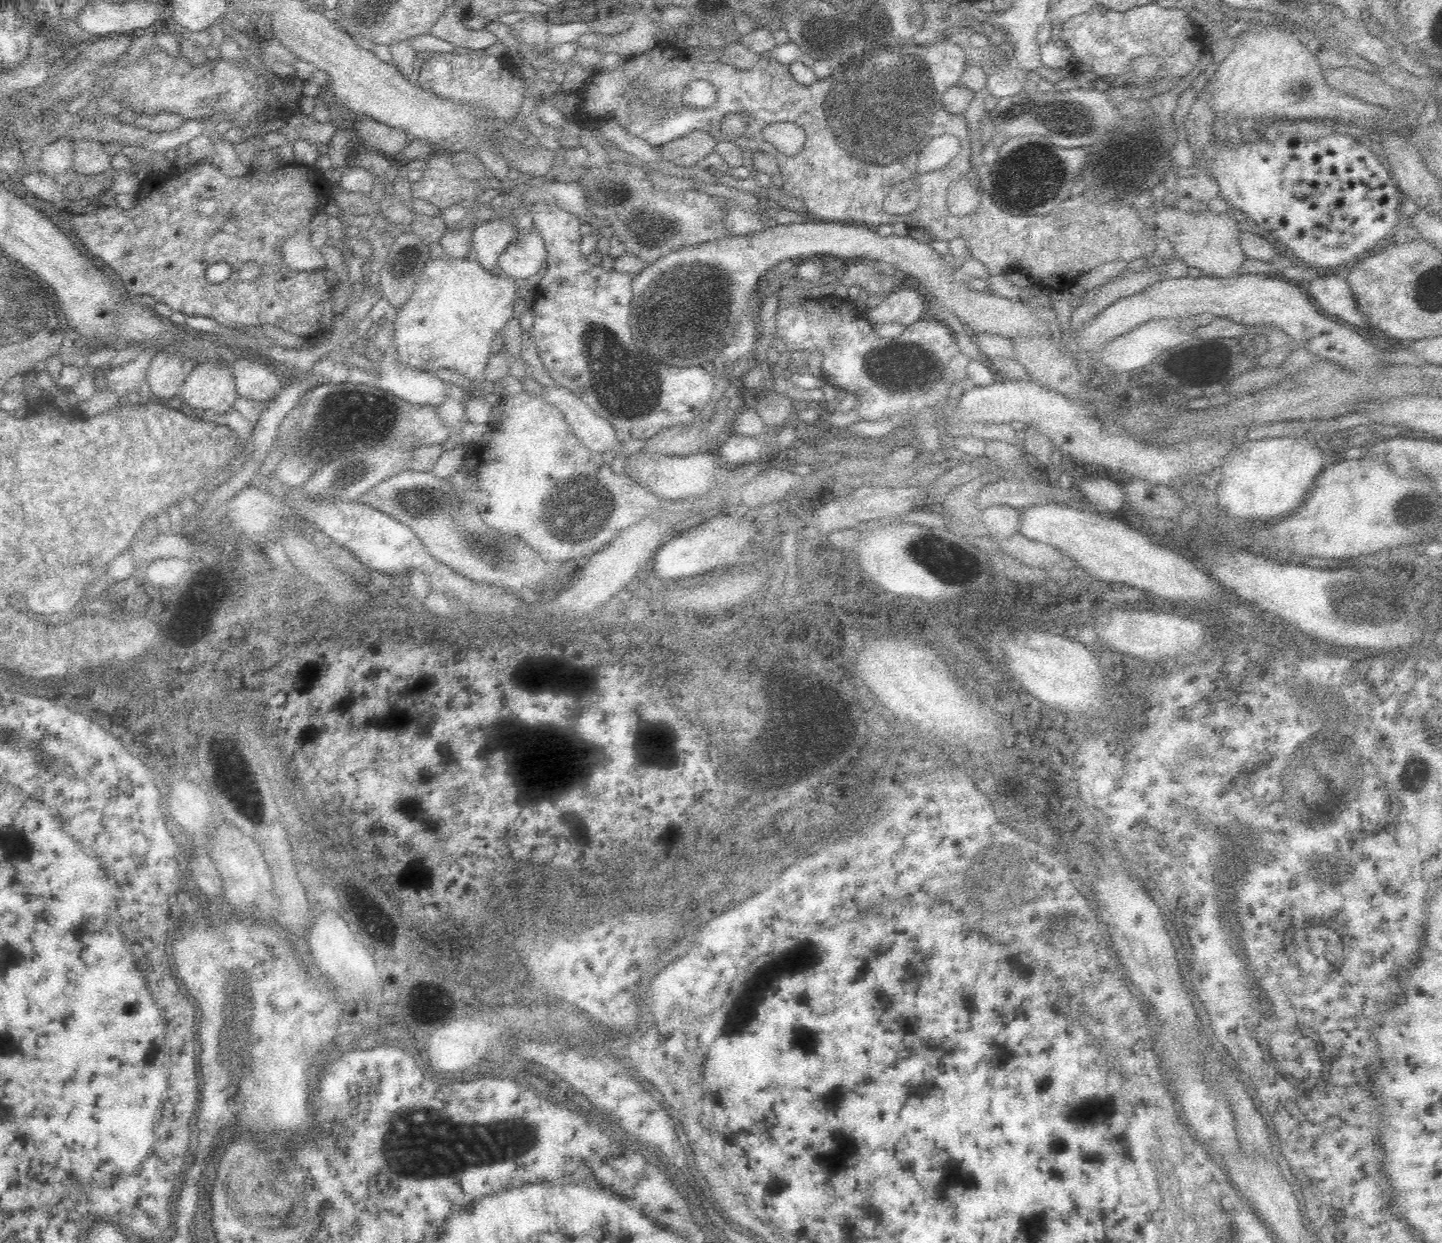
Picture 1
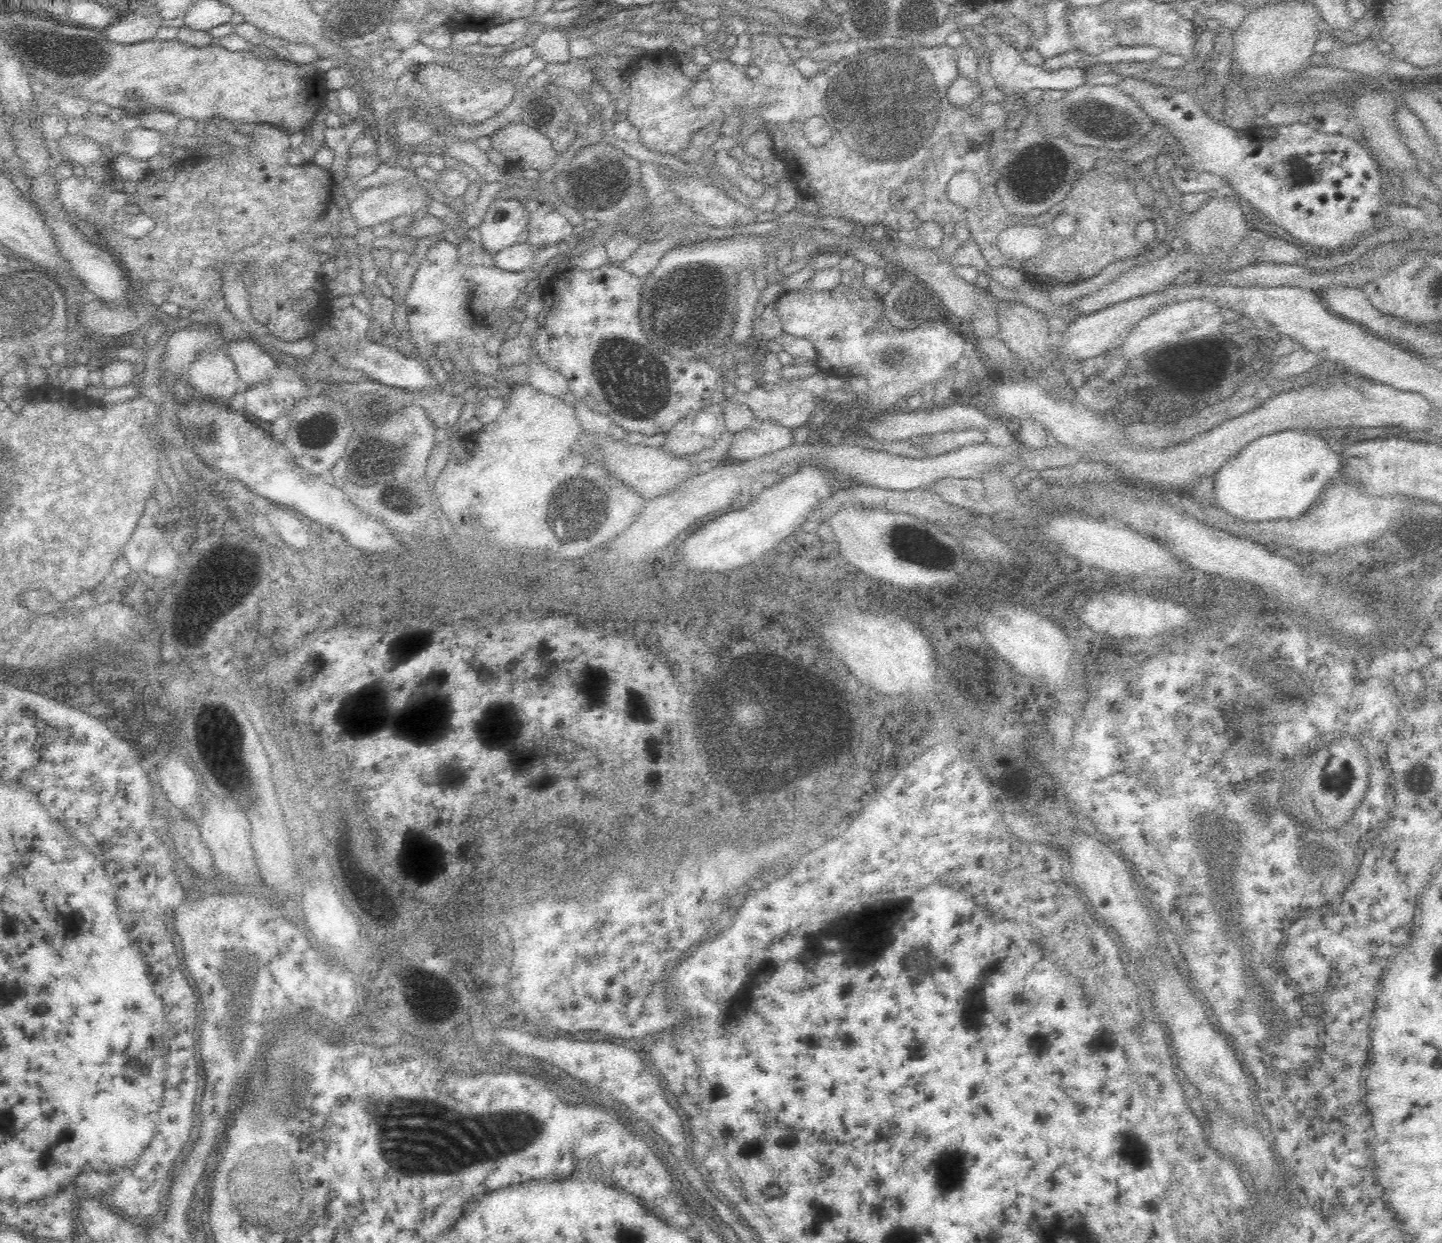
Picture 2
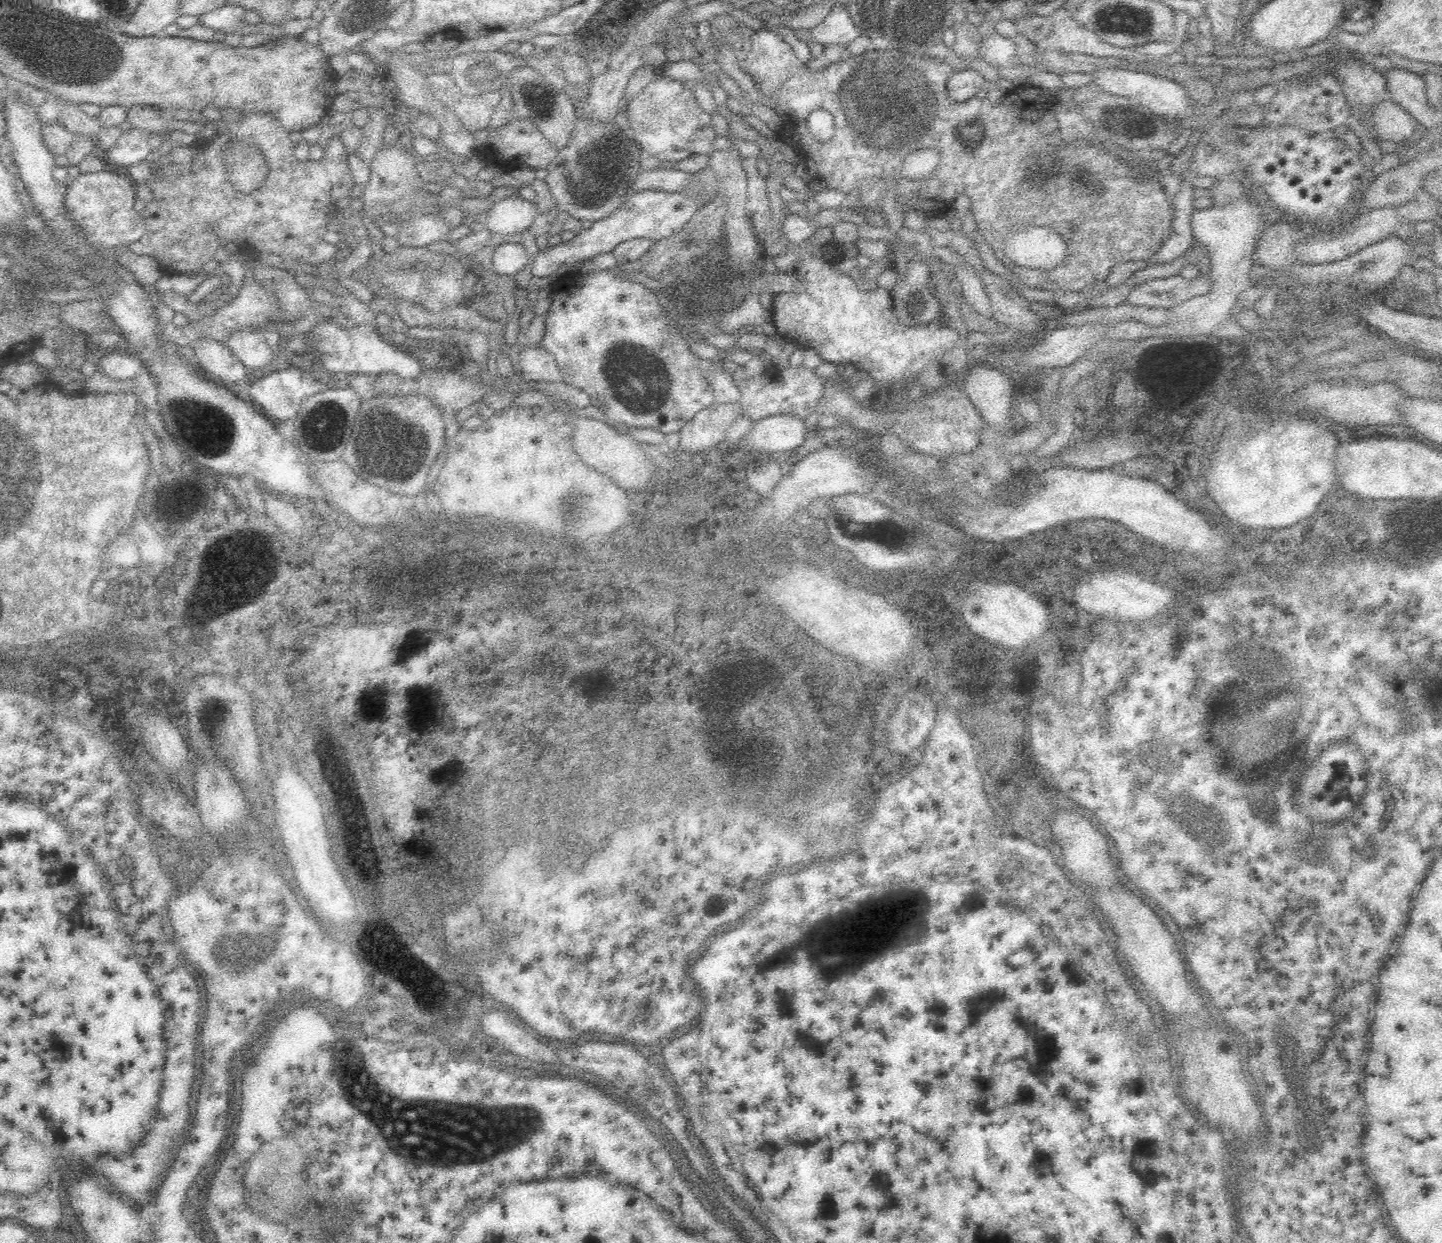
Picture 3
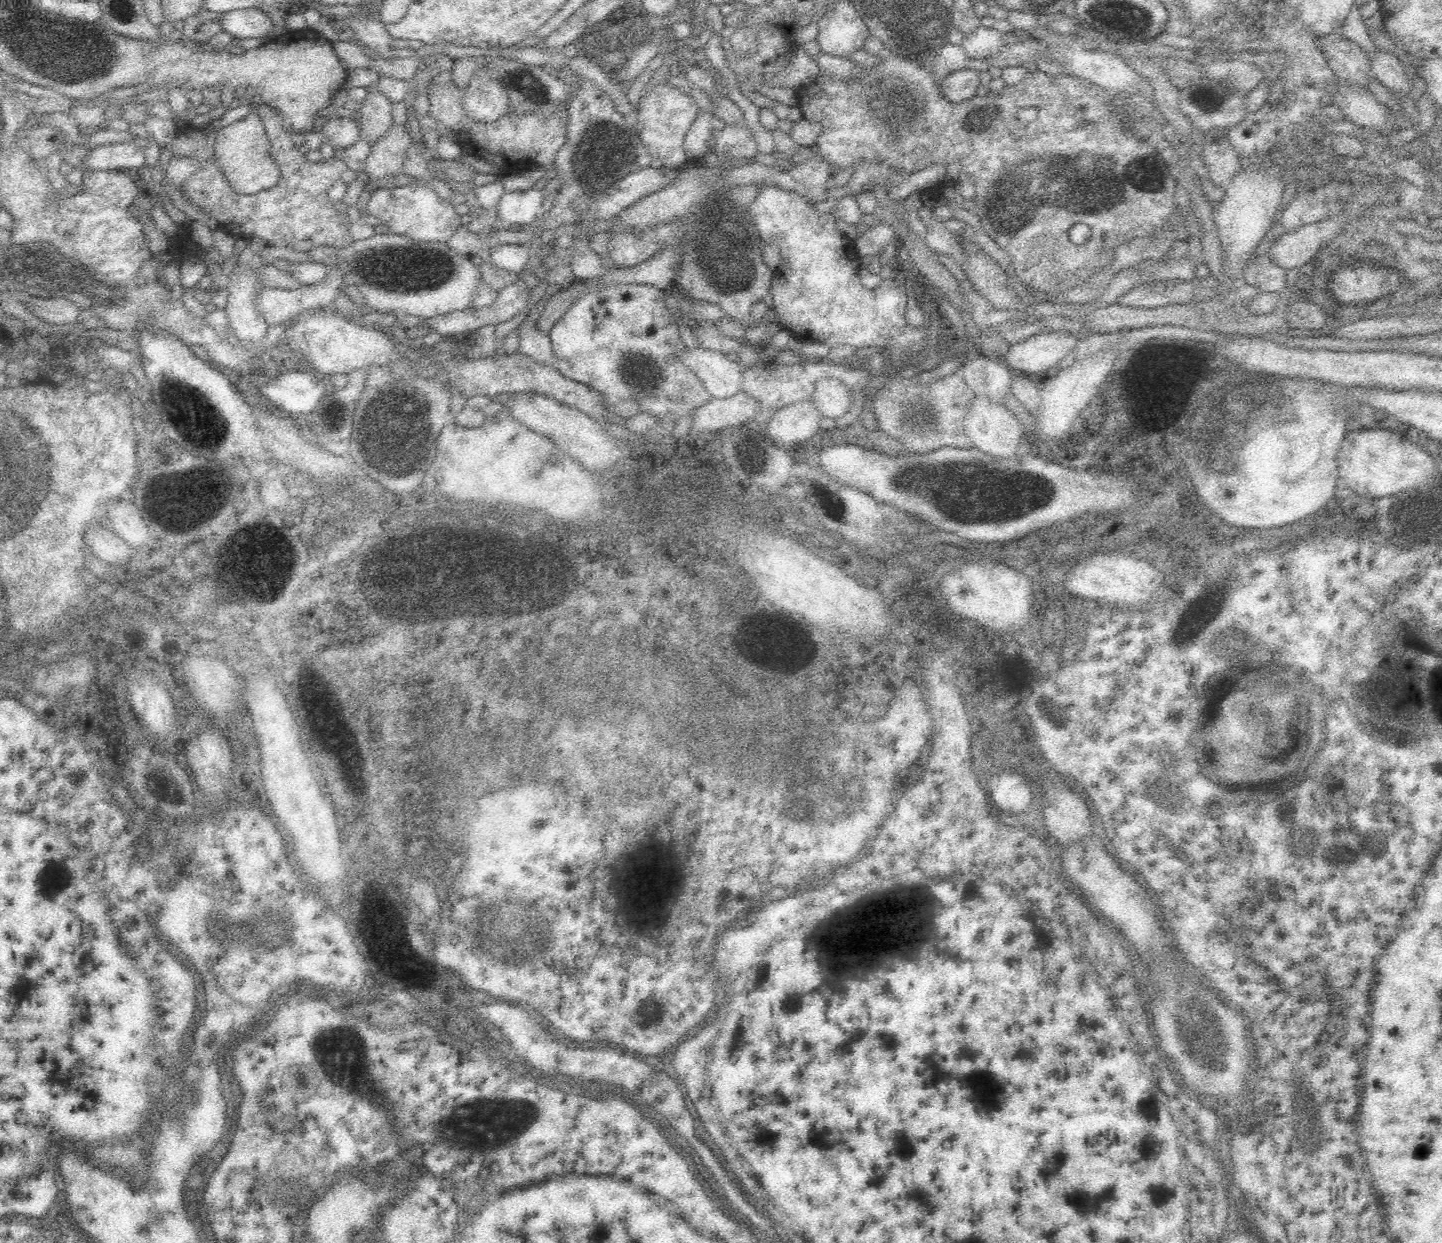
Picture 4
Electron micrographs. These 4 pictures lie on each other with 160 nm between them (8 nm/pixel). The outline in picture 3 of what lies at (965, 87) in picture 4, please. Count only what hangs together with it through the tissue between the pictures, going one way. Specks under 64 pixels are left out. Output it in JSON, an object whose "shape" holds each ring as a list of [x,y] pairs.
{"shape":[[[955,70],[947,80],[949,98],[956,102],[964,102],[987,89],[987,80],[978,70]]]}

